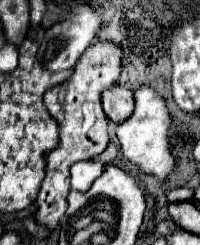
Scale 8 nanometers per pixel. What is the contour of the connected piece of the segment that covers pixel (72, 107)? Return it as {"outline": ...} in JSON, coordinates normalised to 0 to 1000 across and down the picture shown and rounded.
{"outline":[[[475,167],[405,224],[395,257],[375,265],[365,306],[215,388],[235,453],[305,502],[305,527],[295,527],[305,584],[275,616],[235,633],[235,714],[205,755],[205,788],[175,820],[185,902],[255,935],[285,927],[285,910],[305,902],[335,853],[345,682],[385,657],[425,657],[425,649],[465,649],[505,633],[545,584],[545,559],[535,559],[545,486],[505,437],[505,380],[585,339],[595,298],[605,298],[605,249],[615,249],[605,184],[565,167]]]}

